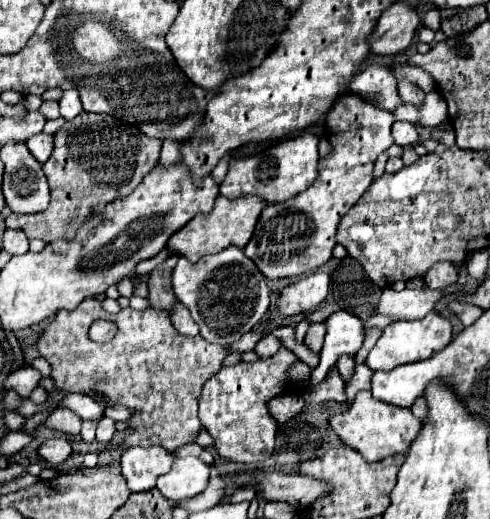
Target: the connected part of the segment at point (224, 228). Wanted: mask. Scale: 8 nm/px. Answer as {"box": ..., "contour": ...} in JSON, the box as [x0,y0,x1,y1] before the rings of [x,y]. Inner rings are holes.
{"box":[167,195,265,261],"contour":[[[219,195],[215,201],[215,207],[209,215],[197,215],[195,219],[191,219],[183,229],[179,229],[167,243],[167,251],[173,255],[181,255],[187,257],[189,261],[199,261],[199,257],[207,255],[207,253],[217,253],[223,251],[231,245],[245,249],[245,245],[249,243],[255,223],[259,219],[259,213],[263,211],[265,203],[259,197],[253,195],[245,195],[239,199],[229,201],[227,197]]]}

